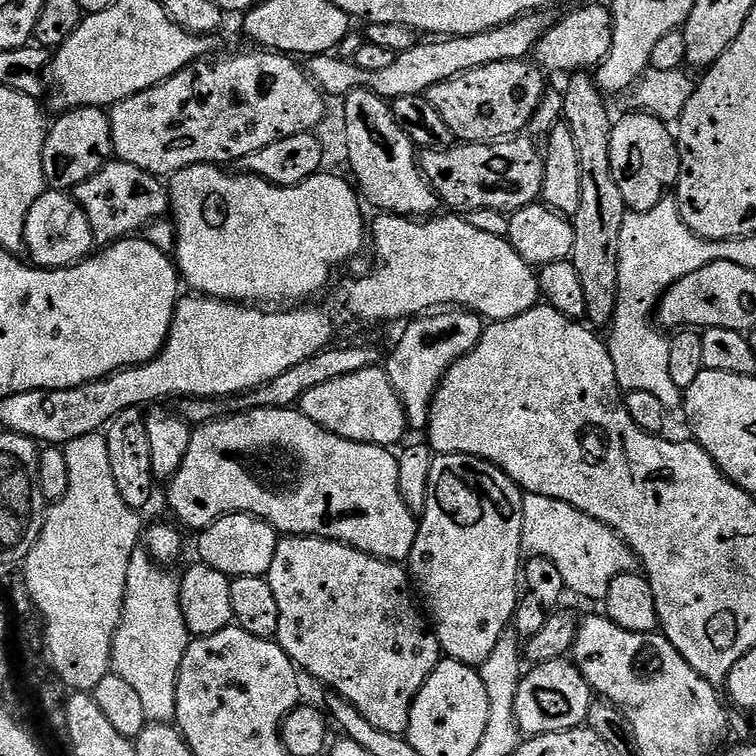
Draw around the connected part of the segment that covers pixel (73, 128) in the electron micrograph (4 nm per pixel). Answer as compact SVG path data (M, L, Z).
M73 108L65 111L64 116L55 125L49 127L42 150L42 166L47 187L52 190L75 190L86 178L98 174L102 166L113 159L112 135L110 134L109 113L103 108Z

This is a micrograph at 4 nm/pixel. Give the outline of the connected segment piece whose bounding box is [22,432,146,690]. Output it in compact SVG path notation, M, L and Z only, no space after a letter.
M91 432L82 438L74 438L74 442L63 445L62 451L66 458L68 477L70 478L68 493L47 509L42 534L38 538L35 548L23 561L24 576L22 576L22 580L28 586L28 594L34 601L35 611L37 613L40 611L44 615L42 631L46 637L46 656L50 661L51 671L58 677L61 685L69 684L70 687L76 688L72 690L91 690L98 686L98 682L102 682L102 678L106 678L110 674L112 639L116 637L116 630L120 627L120 618L124 615L124 595L128 592L128 567L133 554L137 552L138 545L141 543L146 524L145 521L140 521L141 513L137 509L126 506L126 502L122 502L122 494L118 490L116 479L110 470L110 450L108 449L107 435Z

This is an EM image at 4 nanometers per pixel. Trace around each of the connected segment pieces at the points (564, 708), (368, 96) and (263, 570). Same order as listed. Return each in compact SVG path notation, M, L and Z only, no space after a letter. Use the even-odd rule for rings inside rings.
M571 659L537 664L529 667L520 677L518 694L514 698L516 724L521 733L528 738L555 732L569 732L587 721L593 699L592 687Z
M360 88L343 97L342 104L344 104L344 144L348 147L348 164L356 175L354 184L359 195L367 203L369 200L374 207L380 208L376 210L384 214L409 218L431 217L435 213L432 211L438 208L436 191L424 179L424 173L421 172L418 163L418 148L396 124L389 101L382 99L381 96L375 96L367 88Z
M235 512L221 516L209 528L199 533L200 541L196 548L200 551L199 559L209 564L214 570L226 574L229 578L237 576L267 577L270 562L274 562L274 550L278 543L278 533L265 520L245 512Z

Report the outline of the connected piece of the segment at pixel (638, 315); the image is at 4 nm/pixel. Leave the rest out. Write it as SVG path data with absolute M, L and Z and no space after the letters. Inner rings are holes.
M666 198L654 210L649 212L629 211L622 222L622 238L618 238L618 302L616 316L613 318L610 331L606 336L608 353L614 362L616 383L625 393L646 390L646 394L654 394L662 406L676 410L682 404L682 390L674 386L670 378L670 346L671 339L654 323L653 313L657 311L661 296L671 288L674 282L686 278L686 274L694 274L702 270L702 266L710 266L714 262L730 262L736 260L738 248L734 240L703 240L681 218L675 199Z

